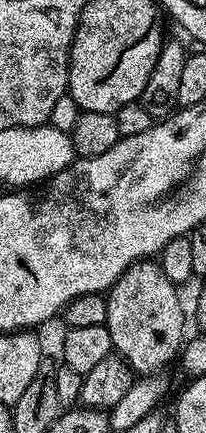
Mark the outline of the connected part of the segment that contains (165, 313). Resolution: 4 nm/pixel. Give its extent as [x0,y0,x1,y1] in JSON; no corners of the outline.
[105,261,186,376]

